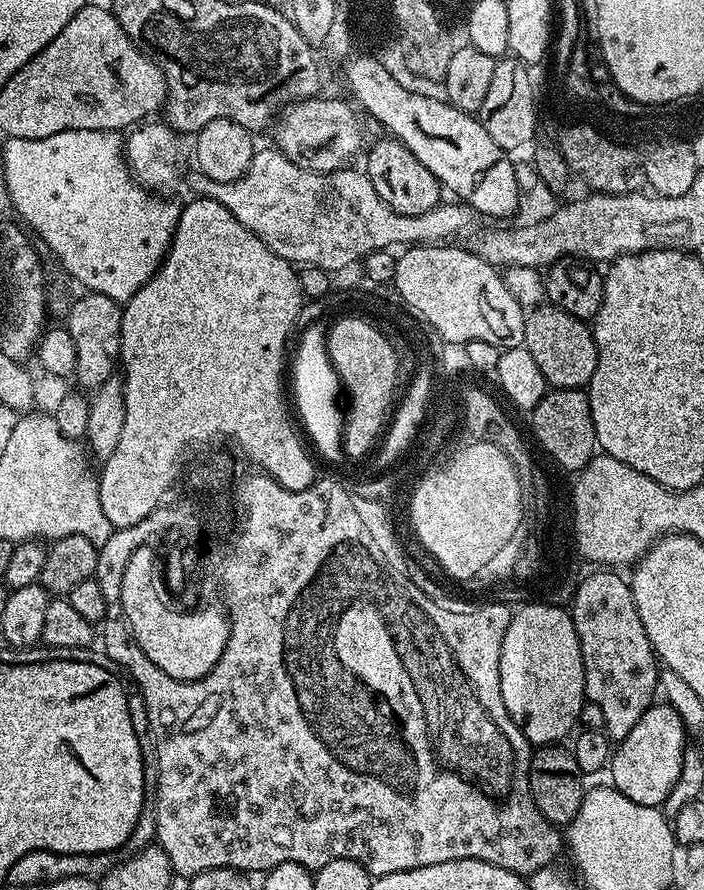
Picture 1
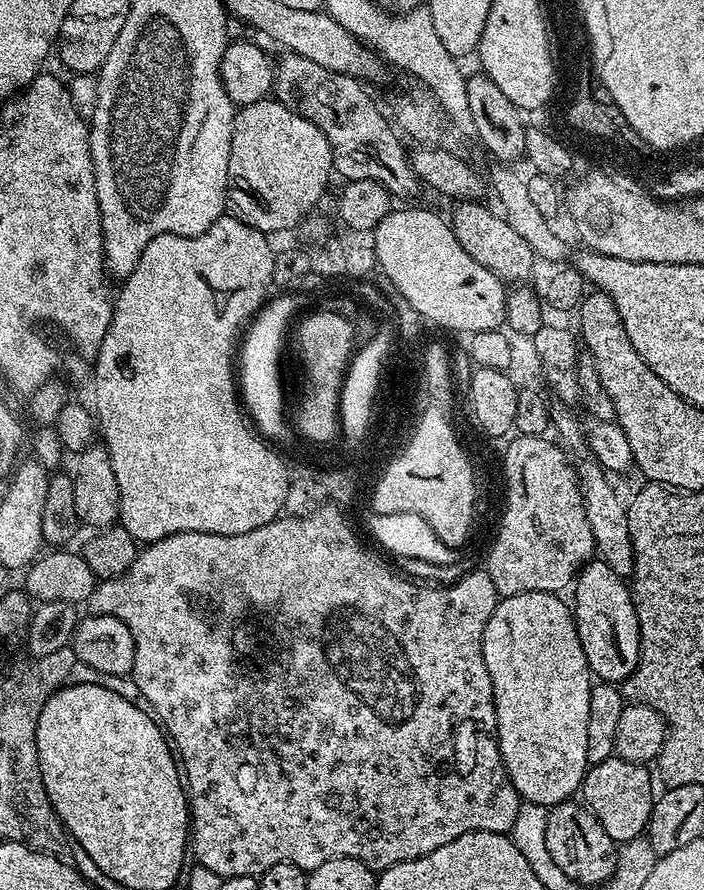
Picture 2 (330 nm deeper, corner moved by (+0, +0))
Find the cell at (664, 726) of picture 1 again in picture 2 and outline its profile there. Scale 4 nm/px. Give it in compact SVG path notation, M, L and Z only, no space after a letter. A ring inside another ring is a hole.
M614 754L609 760L591 765L585 772L582 785L583 803L594 814L594 818L602 822L602 830L606 830L612 840L627 842L645 835L654 803L652 776L648 770L643 764L626 762Z

